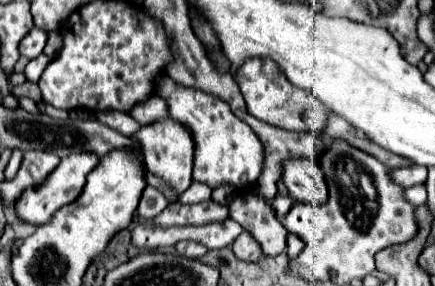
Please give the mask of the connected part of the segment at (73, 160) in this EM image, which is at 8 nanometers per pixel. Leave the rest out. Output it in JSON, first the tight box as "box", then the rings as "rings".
{"box":[16,151,100,225],"rings":[[[88,151],[68,155],[68,159],[62,159],[60,167],[56,167],[56,171],[52,171],[52,175],[48,177],[48,183],[44,183],[44,187],[36,187],[36,191],[24,191],[24,199],[20,203],[16,203],[16,215],[34,225],[48,223],[60,207],[70,205],[72,201],[76,201],[80,197],[80,191],[86,185],[86,177],[98,165],[98,161],[100,161],[100,157],[96,153],[88,153]]]}

